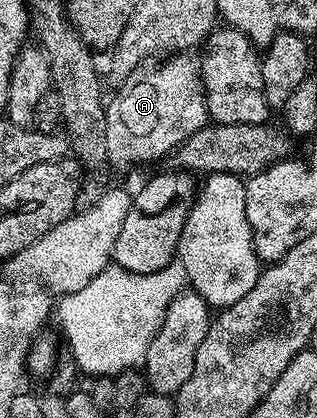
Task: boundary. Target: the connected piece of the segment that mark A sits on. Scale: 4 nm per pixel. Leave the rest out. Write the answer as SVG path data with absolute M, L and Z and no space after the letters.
M173 54L158 68L142 67L124 81L113 101L105 104L105 141L109 164L129 168L132 164L164 161L191 134L210 123L201 69L189 54Z

